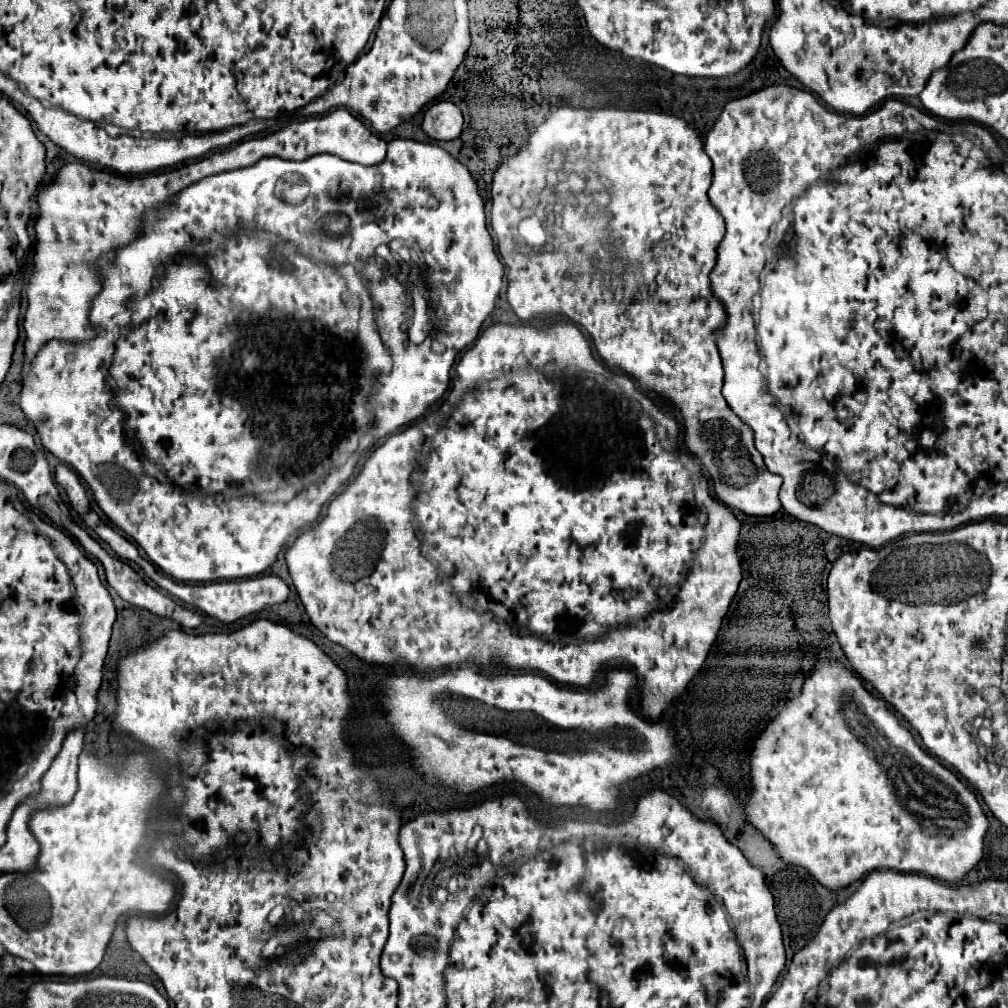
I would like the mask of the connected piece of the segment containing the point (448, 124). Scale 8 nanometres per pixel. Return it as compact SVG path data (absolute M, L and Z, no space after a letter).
M435 101L423 113L423 131L437 141L451 141L461 135L463 115L461 109L451 101Z

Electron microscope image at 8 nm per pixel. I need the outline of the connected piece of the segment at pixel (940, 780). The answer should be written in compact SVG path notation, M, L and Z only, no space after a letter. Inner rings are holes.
M821 659L807 677L801 693L755 737L751 749L751 783L753 793L745 807L751 825L775 845L785 861L805 867L829 889L847 887L875 869L927 873L947 883L959 883L983 857L983 835L989 829L989 821L975 793L949 769L921 751L913 735L885 703L869 695L859 677L839 661ZM939 815L953 821L931 821L931 817Z

